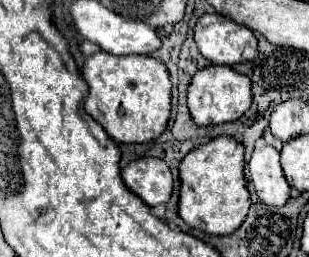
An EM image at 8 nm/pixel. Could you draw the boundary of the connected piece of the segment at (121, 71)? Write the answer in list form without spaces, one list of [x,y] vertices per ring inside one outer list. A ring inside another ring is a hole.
[[[97,52],[87,58],[83,76],[89,82],[85,110],[103,130],[123,144],[145,144],[159,138],[171,114],[171,76],[153,56],[113,56]]]

